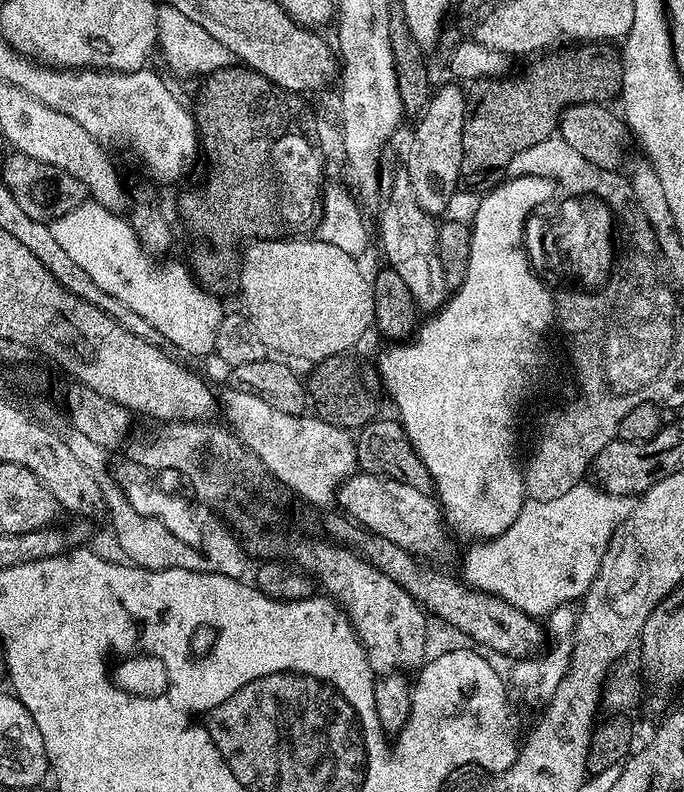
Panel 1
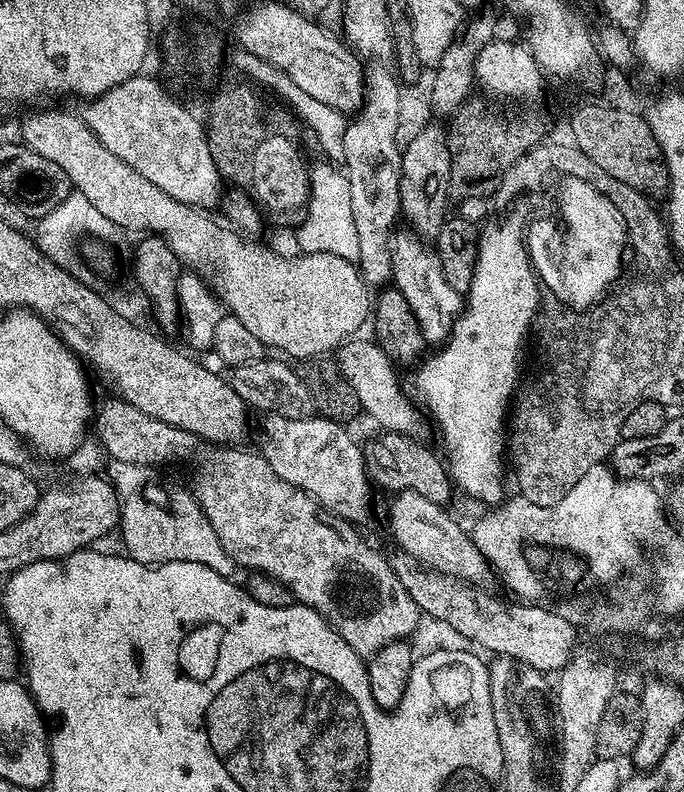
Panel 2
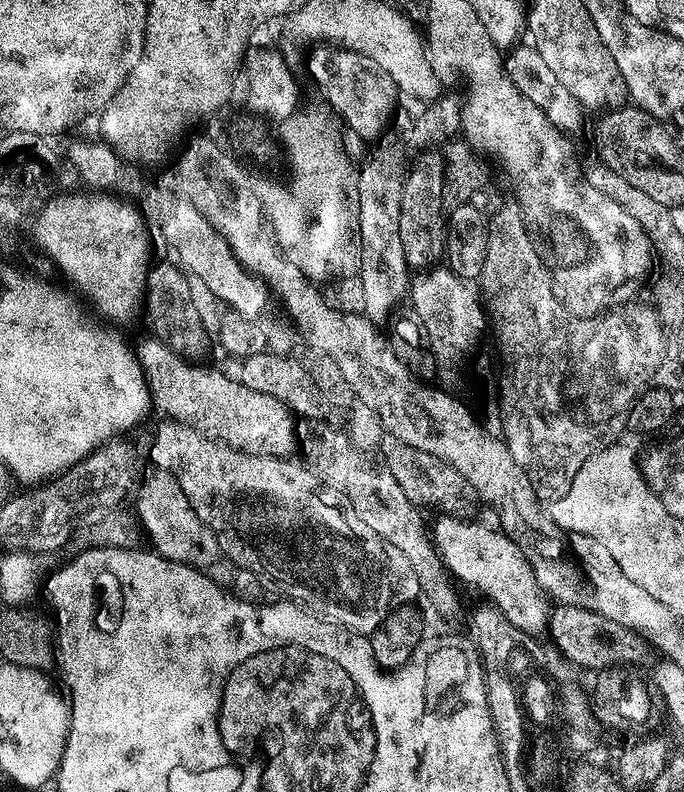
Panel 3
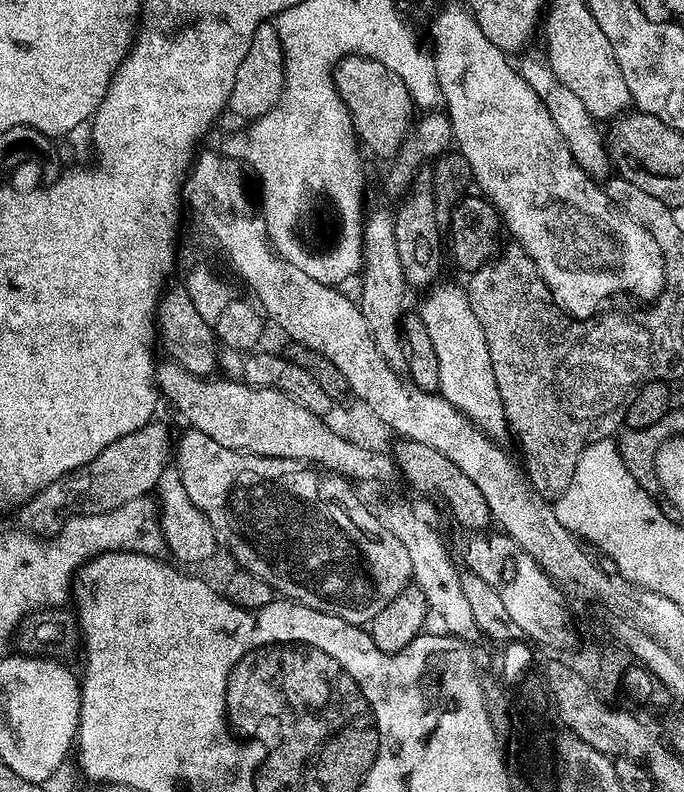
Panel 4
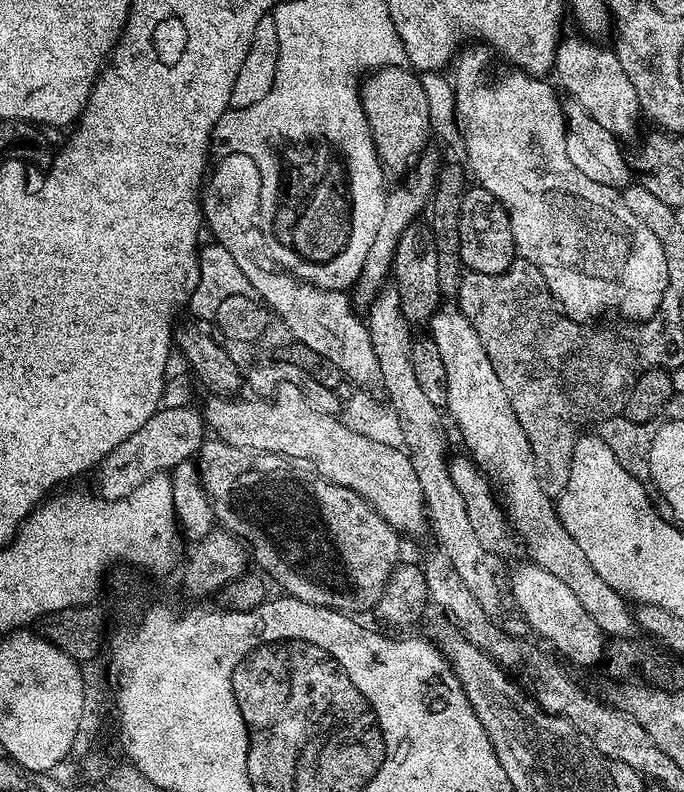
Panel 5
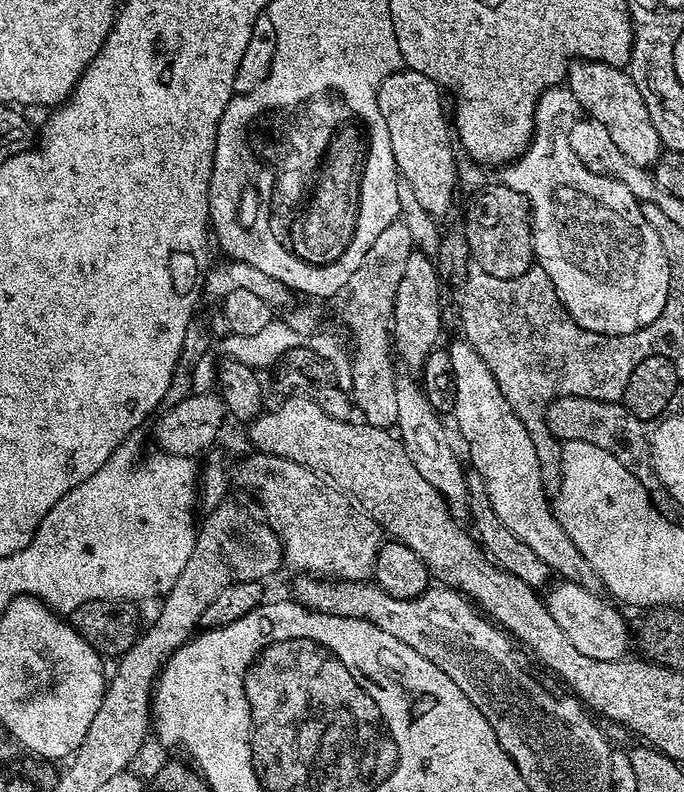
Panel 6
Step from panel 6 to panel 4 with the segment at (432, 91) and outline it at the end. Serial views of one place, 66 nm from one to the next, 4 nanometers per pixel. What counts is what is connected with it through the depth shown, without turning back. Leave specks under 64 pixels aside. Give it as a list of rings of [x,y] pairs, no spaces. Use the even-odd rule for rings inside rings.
[[[365,56],[344,57],[336,65],[334,75],[336,89],[352,116],[359,143],[365,149],[380,148],[381,154],[387,158],[394,157],[414,124],[414,105],[406,82],[402,82],[402,78],[394,74],[394,70],[382,66],[382,62]]]

